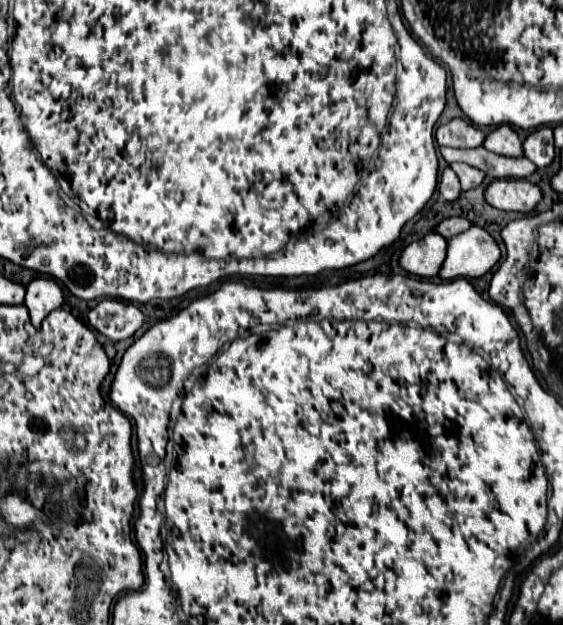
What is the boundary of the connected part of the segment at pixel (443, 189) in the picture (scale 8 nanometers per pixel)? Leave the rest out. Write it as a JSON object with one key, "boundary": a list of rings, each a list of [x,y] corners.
{"boundary":[[[448,167],[444,173],[442,173],[442,179],[440,179],[440,195],[446,199],[446,201],[456,201],[460,199],[462,195],[462,189],[460,189],[460,179],[456,177],[456,173]]]}

